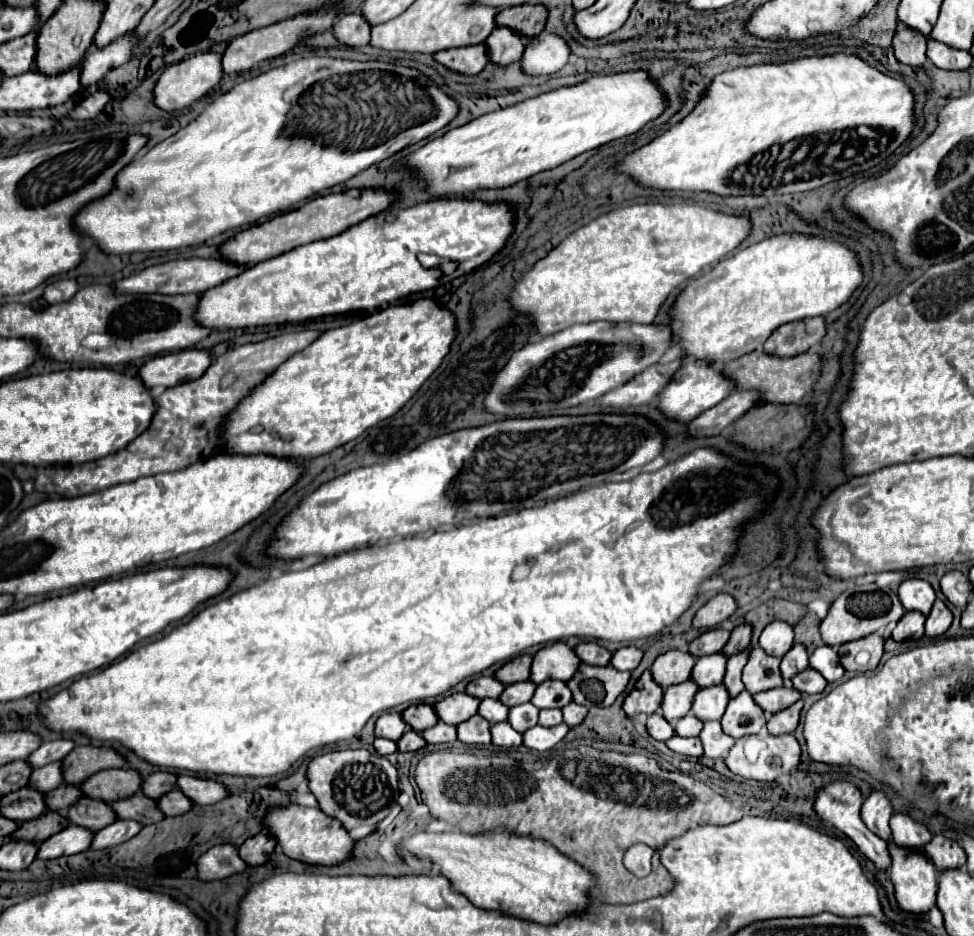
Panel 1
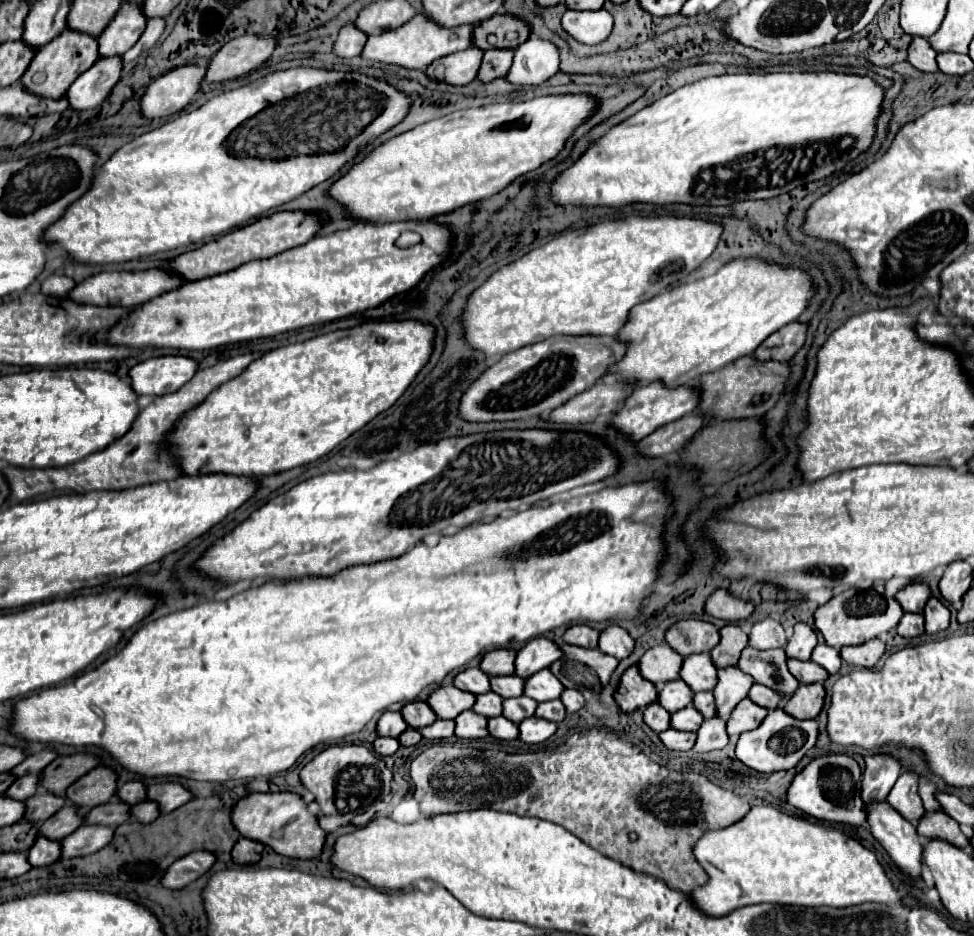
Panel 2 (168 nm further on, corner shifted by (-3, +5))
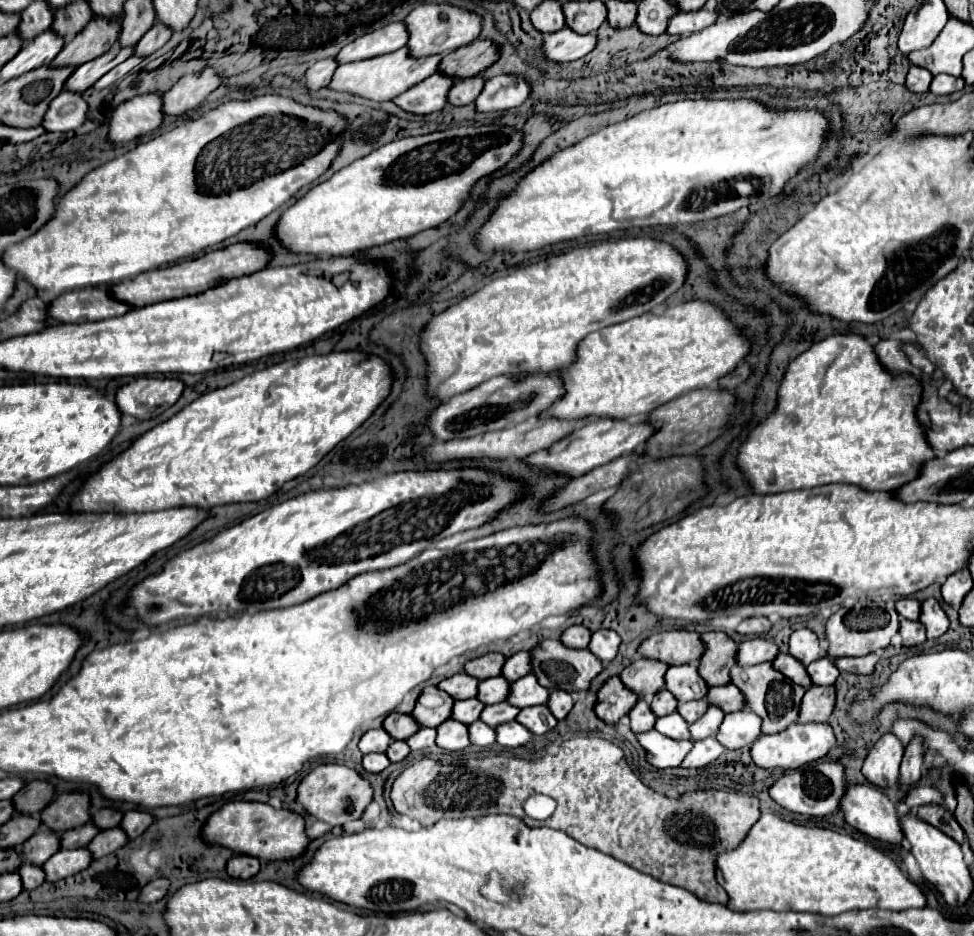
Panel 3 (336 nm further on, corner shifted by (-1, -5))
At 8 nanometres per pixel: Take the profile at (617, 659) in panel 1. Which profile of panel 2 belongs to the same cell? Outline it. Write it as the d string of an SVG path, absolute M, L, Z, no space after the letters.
M607 626L599 636L599 650L609 656L615 656L617 660L627 658L633 646L635 646L635 640L621 626Z

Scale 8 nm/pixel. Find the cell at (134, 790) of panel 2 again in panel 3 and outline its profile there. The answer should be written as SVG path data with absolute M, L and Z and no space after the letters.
M111 806L101 808L101 810L97 810L97 812L93 814L93 822L95 822L101 830L119 826L121 820L123 820L123 812L121 812L121 810L115 810L115 808L111 808Z

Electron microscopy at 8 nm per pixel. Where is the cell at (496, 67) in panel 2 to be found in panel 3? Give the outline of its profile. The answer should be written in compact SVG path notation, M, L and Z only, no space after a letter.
M473 76L473 78L465 78L465 80L457 82L457 86L453 86L453 90L449 92L449 104L465 106L465 104L475 102L475 98L481 94L483 86L485 86L483 76Z

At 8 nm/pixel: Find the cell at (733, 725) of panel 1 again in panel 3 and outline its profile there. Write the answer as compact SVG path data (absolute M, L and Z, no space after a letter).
M749 710L731 712L725 716L725 722L721 724L721 730L717 734L717 740L727 750L737 750L751 746L759 734L761 734L761 718Z

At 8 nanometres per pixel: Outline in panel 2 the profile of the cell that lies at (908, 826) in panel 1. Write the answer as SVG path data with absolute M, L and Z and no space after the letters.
M905 770L887 796L887 802L897 812L901 812L901 816L907 818L911 824L917 824L921 820L921 816L925 814L925 808L917 794L917 780L919 780L919 776L915 772Z

